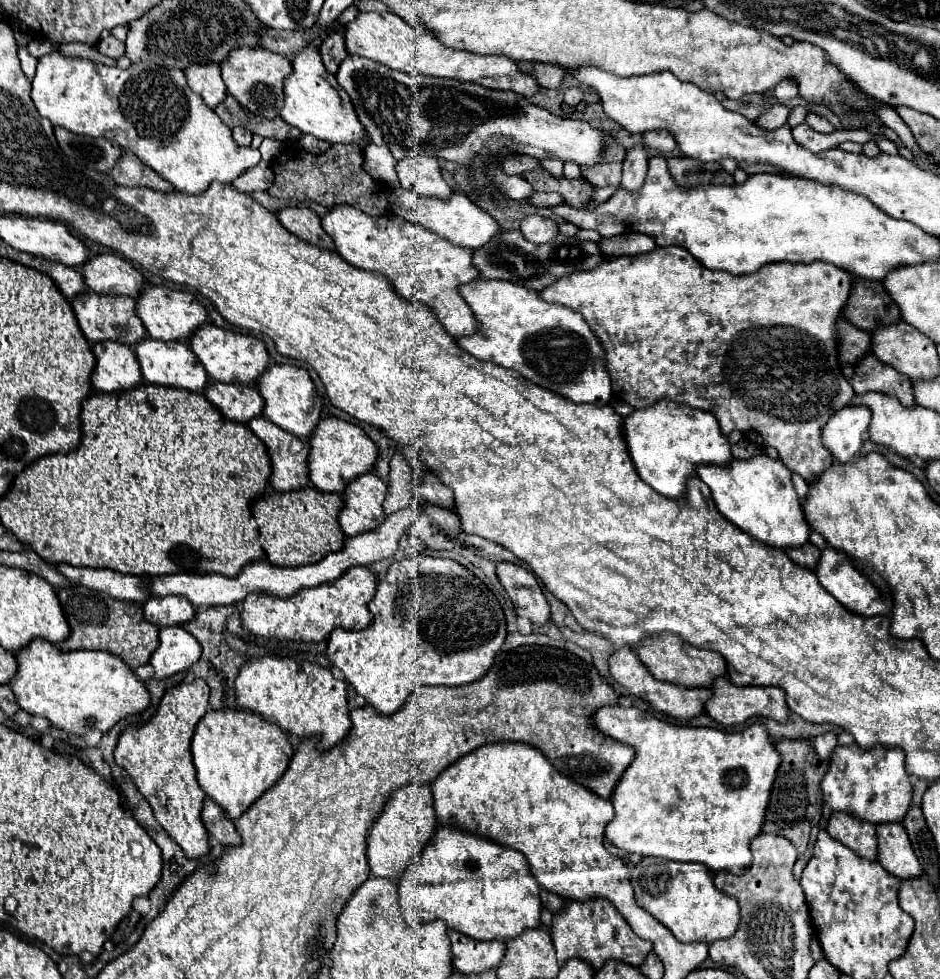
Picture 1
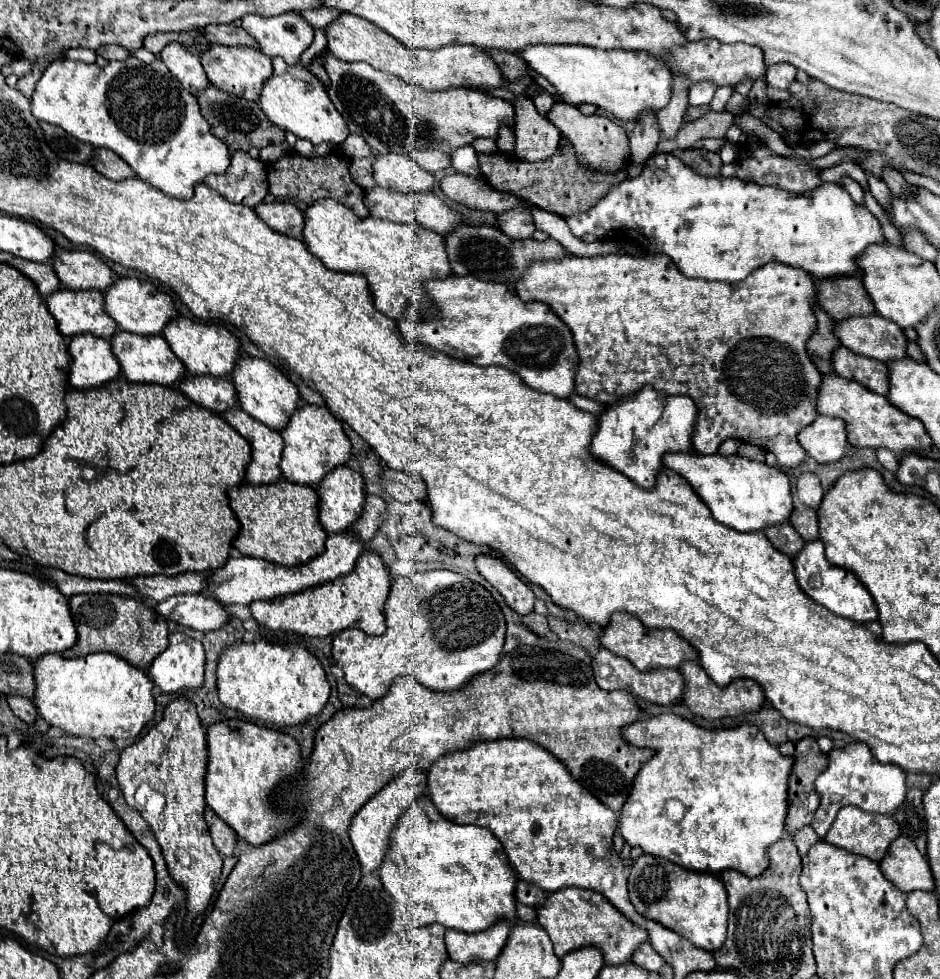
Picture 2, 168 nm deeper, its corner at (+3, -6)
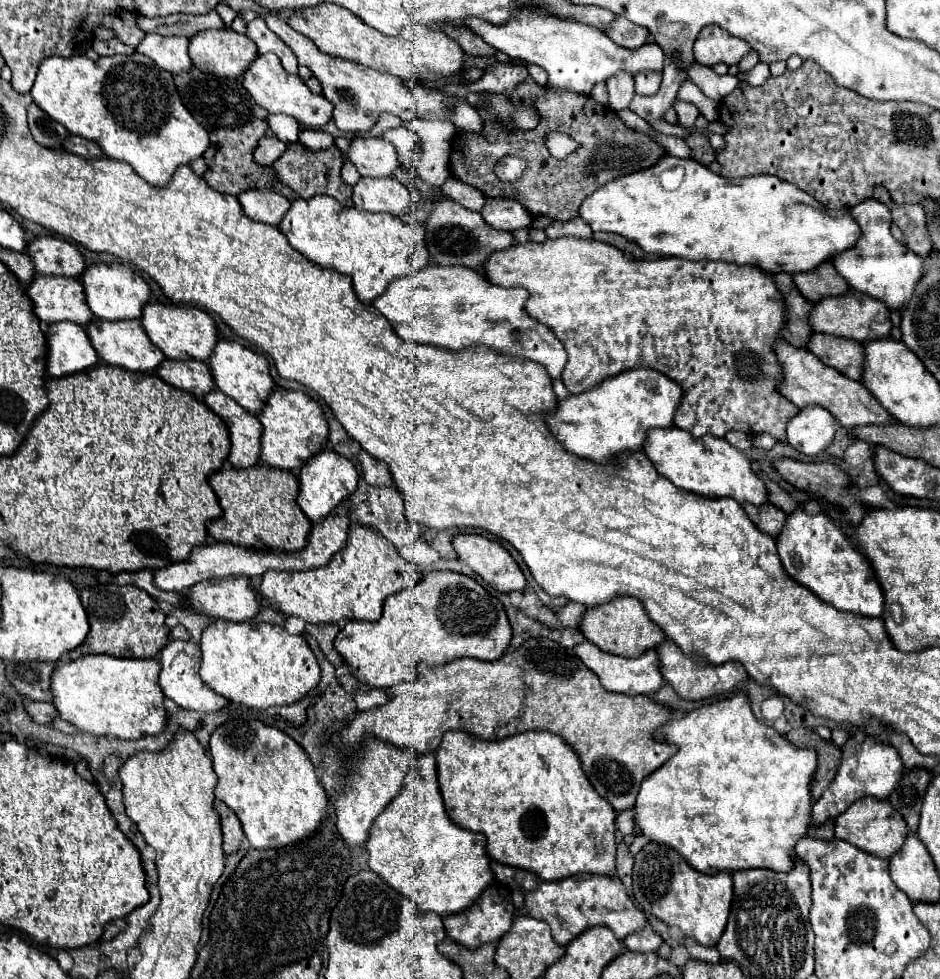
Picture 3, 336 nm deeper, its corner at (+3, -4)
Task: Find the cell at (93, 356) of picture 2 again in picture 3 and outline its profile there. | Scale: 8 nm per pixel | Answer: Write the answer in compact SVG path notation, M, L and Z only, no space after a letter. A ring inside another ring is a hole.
M56 322L46 326L46 372L54 378L74 374L98 364L98 356L80 324Z

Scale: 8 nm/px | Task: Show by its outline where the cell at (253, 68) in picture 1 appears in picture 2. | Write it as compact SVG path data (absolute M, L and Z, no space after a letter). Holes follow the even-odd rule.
M212 46L202 56L204 70L212 82L212 86L220 88L222 92L228 92L232 96L246 98L250 102L258 102L260 92L264 88L264 82L272 76L272 58L256 48L244 48L244 46Z

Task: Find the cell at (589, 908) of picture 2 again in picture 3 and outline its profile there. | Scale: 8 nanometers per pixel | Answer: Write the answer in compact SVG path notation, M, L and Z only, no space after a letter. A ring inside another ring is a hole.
M576 874L556 882L538 882L538 886L526 892L526 912L536 920L546 920L552 928L552 936L558 944L566 946L572 938L582 934L592 926L608 926L614 930L618 940L624 940L628 934L638 932L646 926L646 916L634 906L628 898L624 884L618 876L600 876L600 874Z

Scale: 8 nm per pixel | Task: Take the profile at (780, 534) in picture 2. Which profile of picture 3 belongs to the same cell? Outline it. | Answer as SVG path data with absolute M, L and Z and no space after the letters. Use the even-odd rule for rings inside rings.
M764 502L764 504L760 504L760 506L748 504L748 506L744 506L744 510L746 510L748 518L750 518L762 532L766 532L766 534L770 534L770 536L774 536L776 532L780 532L780 530L784 528L786 514L784 514L780 508L776 508L774 504L770 504L770 502Z

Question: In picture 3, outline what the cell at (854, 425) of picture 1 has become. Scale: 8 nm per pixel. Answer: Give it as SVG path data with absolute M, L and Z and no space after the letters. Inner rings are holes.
M804 406L786 426L786 442L806 456L818 456L834 438L834 418L822 406Z

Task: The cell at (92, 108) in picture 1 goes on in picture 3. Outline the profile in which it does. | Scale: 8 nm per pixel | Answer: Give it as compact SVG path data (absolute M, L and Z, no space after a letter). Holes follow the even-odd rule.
M134 52L132 56L102 56L96 62L86 56L46 58L40 64L36 82L32 86L32 98L70 134L96 142L108 158L128 162L140 178L154 186L164 186L178 166L190 164L208 148L208 132L180 102L172 74L160 70L152 60L144 58L144 54Z

